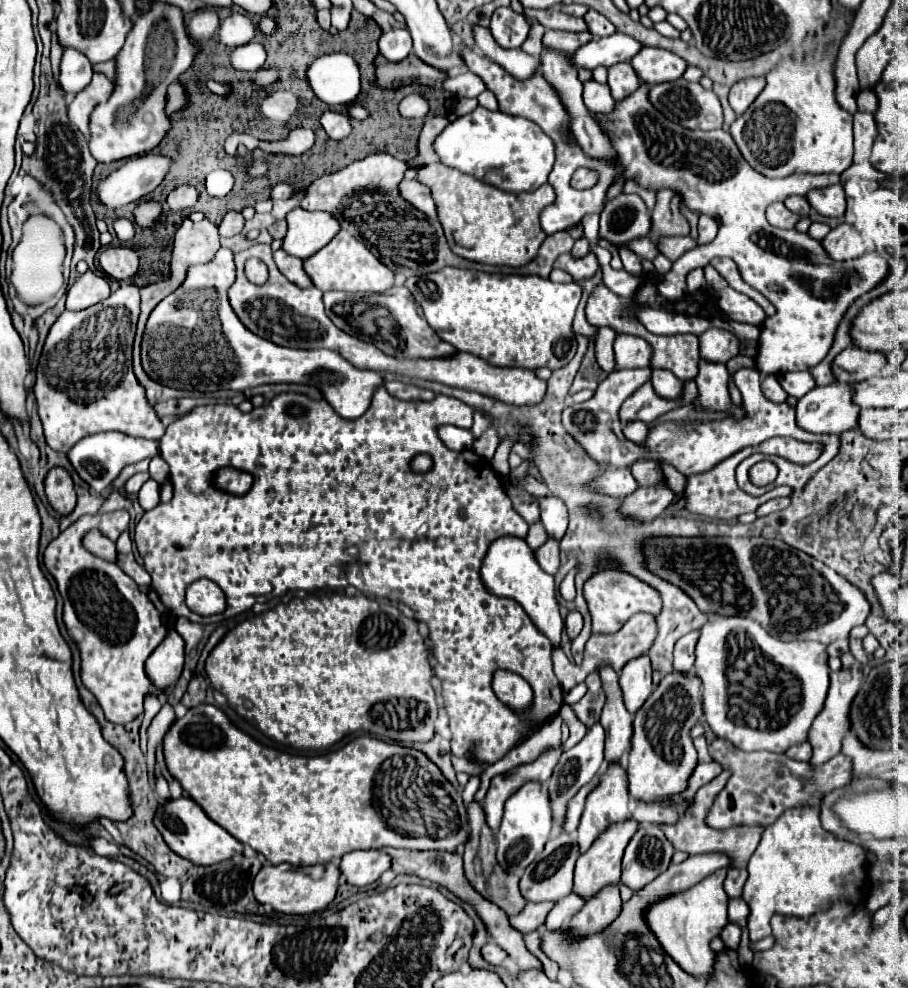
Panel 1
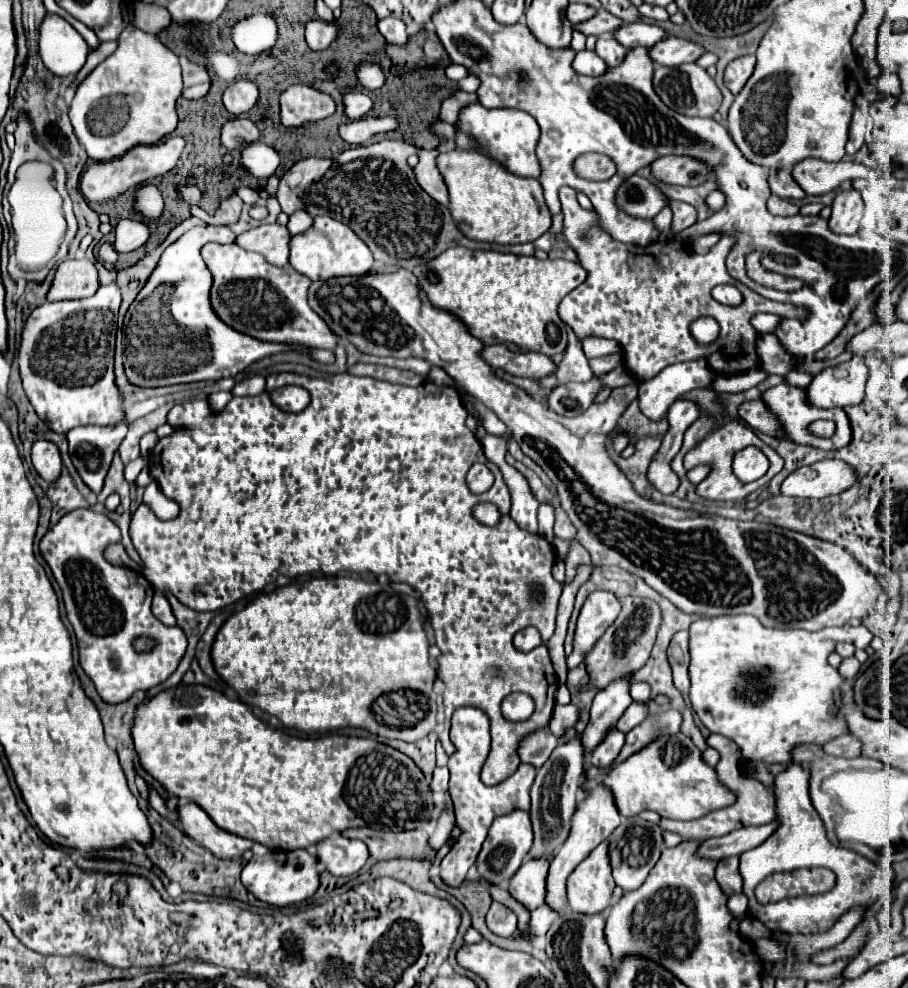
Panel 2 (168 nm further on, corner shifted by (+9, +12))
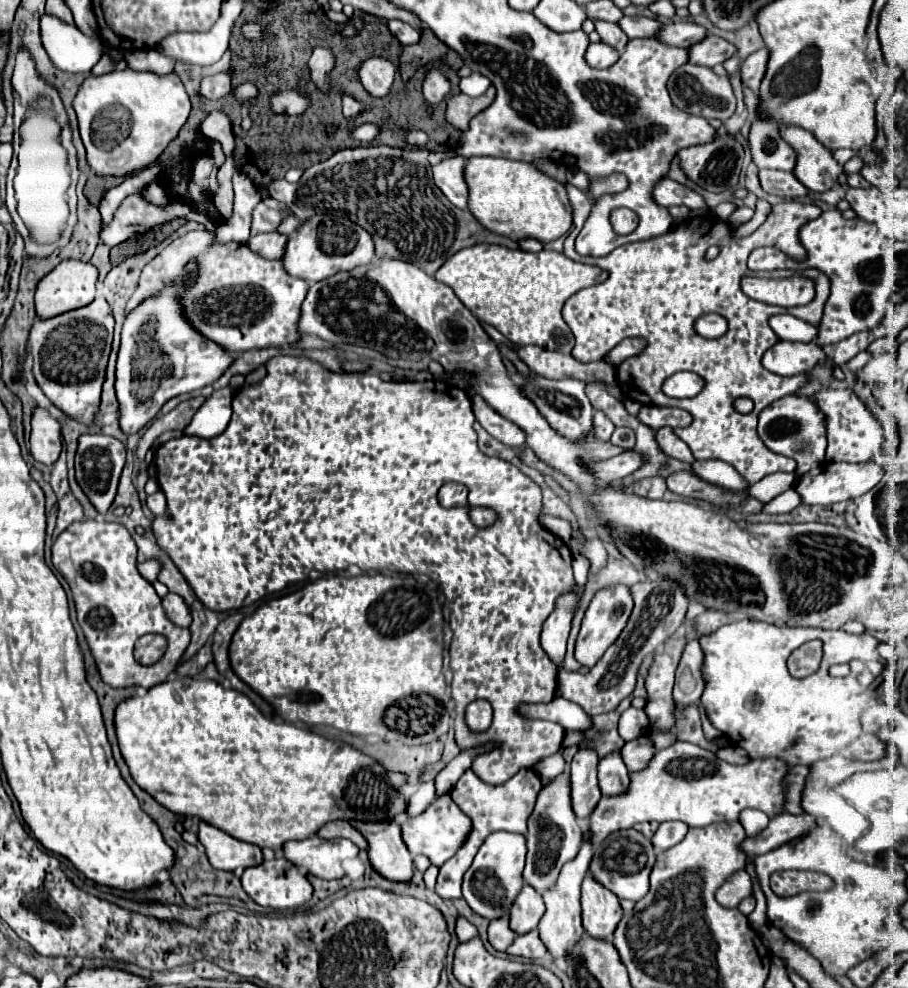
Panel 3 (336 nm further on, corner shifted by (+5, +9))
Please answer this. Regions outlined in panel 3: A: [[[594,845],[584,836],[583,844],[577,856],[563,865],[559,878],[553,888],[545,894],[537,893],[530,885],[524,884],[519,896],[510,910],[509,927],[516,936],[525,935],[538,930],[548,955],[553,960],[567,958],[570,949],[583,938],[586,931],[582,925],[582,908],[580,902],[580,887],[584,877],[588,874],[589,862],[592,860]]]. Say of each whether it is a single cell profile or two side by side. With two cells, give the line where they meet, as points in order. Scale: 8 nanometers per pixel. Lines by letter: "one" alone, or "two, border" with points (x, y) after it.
A: two, border (542, 894), (545, 910), (538, 920), (537, 929)

